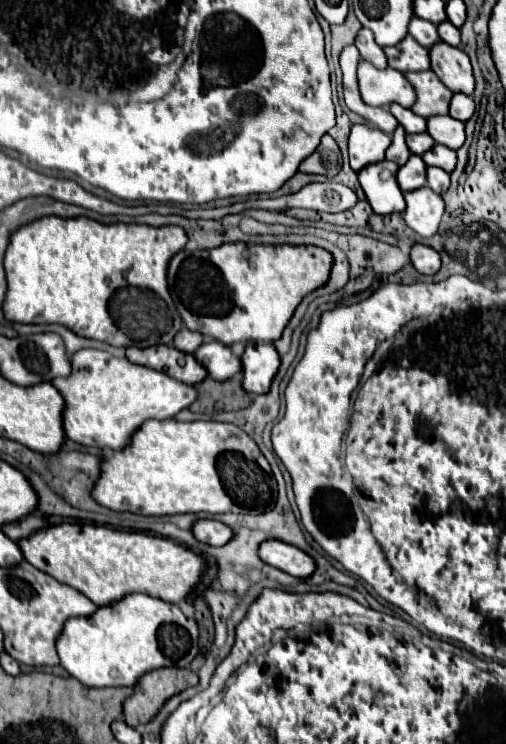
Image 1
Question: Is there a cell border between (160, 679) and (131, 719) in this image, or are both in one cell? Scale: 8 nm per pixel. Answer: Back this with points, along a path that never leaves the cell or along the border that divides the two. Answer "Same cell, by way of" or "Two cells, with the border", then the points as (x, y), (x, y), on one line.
Same cell, by way of (153, 706)

